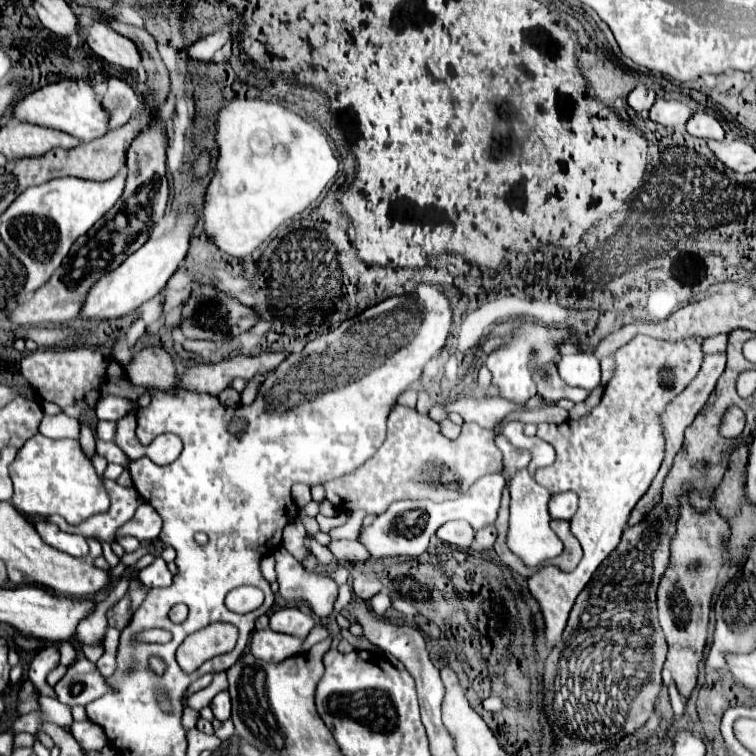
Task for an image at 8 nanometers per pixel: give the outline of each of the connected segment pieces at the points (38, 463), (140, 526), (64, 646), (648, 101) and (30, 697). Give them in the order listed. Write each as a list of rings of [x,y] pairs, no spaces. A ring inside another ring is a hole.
[[[45,435],[31,437],[19,451],[11,465],[13,479],[13,499],[11,503],[23,515],[33,513],[57,513],[65,517],[67,523],[79,525],[95,513],[109,509],[109,495],[101,485],[91,461],[81,451],[75,439],[49,439]]]
[[[141,503],[139,505],[139,515],[131,519],[131,535],[133,529],[137,529],[137,539],[139,541],[151,541],[159,535],[161,531],[161,517],[155,509],[151,509],[151,505]]]
[[[61,643],[61,645],[57,645],[57,651],[59,651],[59,663],[61,665],[65,665],[65,667],[69,667],[73,661],[75,661],[75,657],[77,657],[77,649],[71,645],[71,643]]]
[[[645,85],[635,87],[629,97],[627,97],[627,105],[635,111],[635,113],[647,113],[651,109],[651,105],[656,100],[656,93],[652,89],[647,89]]]
[[[25,679],[19,687],[19,705],[17,705],[17,713],[19,715],[27,715],[31,711],[39,711],[39,693],[35,689],[35,685]]]

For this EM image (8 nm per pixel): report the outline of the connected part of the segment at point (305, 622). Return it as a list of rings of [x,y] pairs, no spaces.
[[[285,607],[271,615],[269,627],[277,633],[287,633],[293,637],[307,637],[309,631],[315,627],[315,617],[305,615],[297,607]]]

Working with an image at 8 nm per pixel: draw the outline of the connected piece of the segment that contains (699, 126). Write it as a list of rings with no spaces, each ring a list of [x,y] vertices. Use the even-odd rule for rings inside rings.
[[[697,111],[687,121],[687,131],[689,131],[689,135],[703,137],[703,139],[717,139],[717,141],[721,141],[725,137],[719,119],[715,115],[711,115],[711,113],[705,113],[705,111]]]

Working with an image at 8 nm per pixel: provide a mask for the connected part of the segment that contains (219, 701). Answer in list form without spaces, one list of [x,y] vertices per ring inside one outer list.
[[[221,691],[213,697],[211,701],[211,709],[213,709],[213,715],[215,719],[219,721],[225,721],[231,717],[231,699],[229,699],[229,693],[227,691]]]

